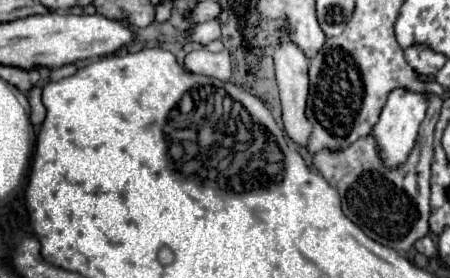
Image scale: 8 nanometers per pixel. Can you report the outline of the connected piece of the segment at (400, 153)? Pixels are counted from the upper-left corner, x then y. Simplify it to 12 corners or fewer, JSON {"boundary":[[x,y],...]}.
{"boundary":[[394,88],[372,128],[386,166],[416,142],[428,94]]}

